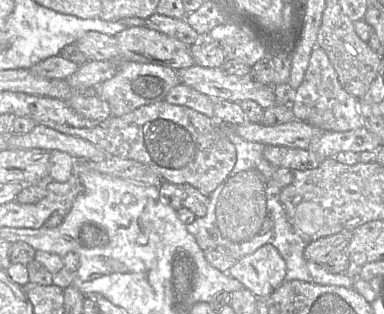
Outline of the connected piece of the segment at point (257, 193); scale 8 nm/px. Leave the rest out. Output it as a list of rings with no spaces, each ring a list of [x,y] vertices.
[[[221,123],[221,125],[226,137],[235,146],[236,163],[226,179],[208,196],[207,213],[201,218],[196,217],[191,224],[186,224],[186,230],[194,236],[199,247],[205,251],[222,246],[236,260],[239,260],[244,256],[254,253],[260,247],[270,244],[279,251],[285,261],[287,273],[284,281],[299,280],[323,286],[341,286],[353,289],[353,278],[358,278],[361,267],[357,267],[351,262],[351,265],[346,270],[346,274],[332,274],[325,269],[325,265],[309,262],[304,258],[304,250],[308,243],[295,232],[286,216],[286,212],[280,201],[282,188],[274,180],[276,168],[263,155],[265,145],[244,140],[235,133],[233,129],[234,125],[228,125],[226,123]]]

